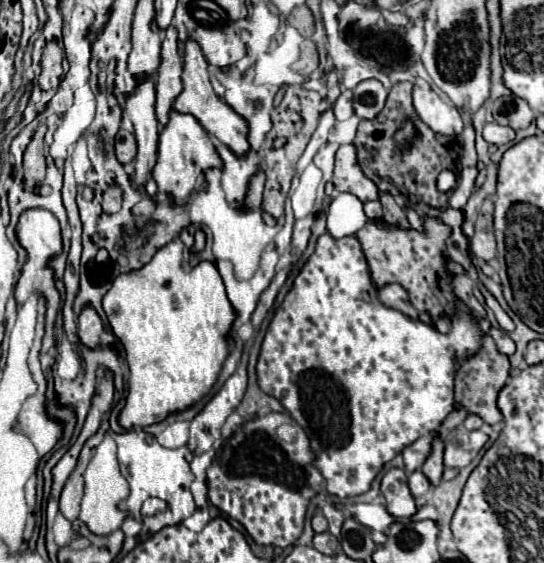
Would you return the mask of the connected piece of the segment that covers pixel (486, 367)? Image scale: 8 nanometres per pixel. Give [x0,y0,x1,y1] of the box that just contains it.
[455,333,509,425]

